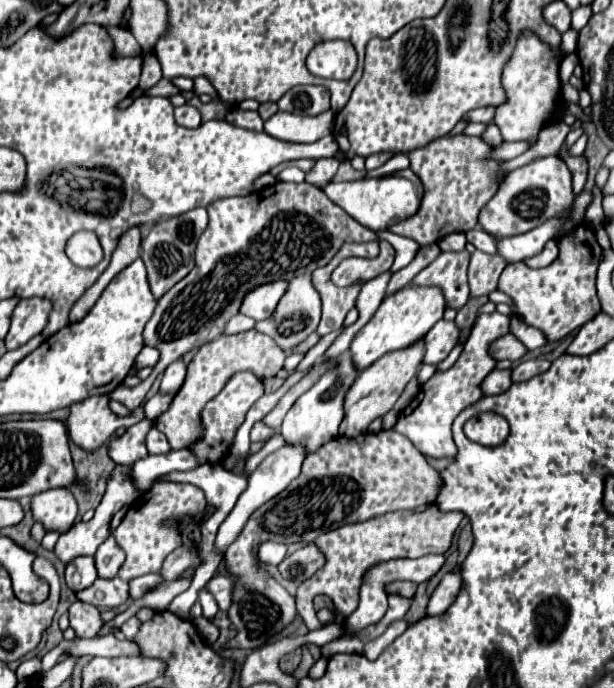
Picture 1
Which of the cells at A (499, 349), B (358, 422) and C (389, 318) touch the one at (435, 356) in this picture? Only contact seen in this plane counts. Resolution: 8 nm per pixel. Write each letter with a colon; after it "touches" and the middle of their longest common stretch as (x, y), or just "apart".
A: apart
B: touches (424, 350)
C: touches (432, 327)

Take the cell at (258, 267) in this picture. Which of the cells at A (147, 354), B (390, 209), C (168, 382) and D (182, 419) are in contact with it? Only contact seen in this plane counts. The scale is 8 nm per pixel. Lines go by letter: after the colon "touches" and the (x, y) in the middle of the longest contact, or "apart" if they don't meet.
A: touches (157, 351)
B: touches (347, 213)
C: touches (171, 362)
D: touches (206, 343)

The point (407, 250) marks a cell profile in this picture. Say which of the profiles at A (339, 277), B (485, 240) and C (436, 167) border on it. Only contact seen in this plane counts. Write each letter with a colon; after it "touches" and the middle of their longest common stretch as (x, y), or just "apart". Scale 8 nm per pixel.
A: touches (393, 249)
B: apart
C: touches (403, 236)

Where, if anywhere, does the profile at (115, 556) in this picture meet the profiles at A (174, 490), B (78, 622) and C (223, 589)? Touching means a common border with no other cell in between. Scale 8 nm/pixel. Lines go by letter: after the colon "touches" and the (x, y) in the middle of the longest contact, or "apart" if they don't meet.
A: touches (121, 549)
B: apart
C: apart

